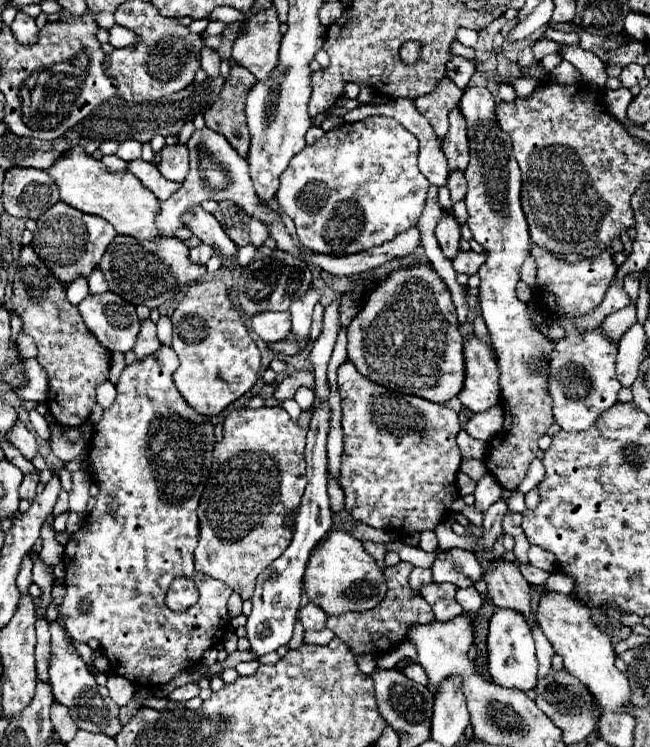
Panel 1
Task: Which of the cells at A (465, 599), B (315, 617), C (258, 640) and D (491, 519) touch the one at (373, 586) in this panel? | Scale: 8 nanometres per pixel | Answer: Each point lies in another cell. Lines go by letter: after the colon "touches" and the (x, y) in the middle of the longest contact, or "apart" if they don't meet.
A: apart
B: touches (319, 608)
C: touches (309, 555)
D: apart

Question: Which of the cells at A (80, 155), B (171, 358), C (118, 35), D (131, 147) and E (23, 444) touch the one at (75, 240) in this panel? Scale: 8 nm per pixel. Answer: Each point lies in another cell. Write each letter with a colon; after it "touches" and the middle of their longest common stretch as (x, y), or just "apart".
A: touches (91, 214)
B: apart
C: apart
D: apart
E: apart

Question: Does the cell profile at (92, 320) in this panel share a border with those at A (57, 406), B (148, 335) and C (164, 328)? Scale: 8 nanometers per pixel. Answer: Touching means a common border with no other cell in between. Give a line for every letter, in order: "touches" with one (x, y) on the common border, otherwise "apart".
A: touches (90, 331)
B: touches (137, 335)
C: apart

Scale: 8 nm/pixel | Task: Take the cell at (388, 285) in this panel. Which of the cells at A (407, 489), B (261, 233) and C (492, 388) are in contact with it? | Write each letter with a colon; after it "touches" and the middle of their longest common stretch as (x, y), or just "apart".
A: touches (389, 387)
B: apart
C: touches (464, 367)

